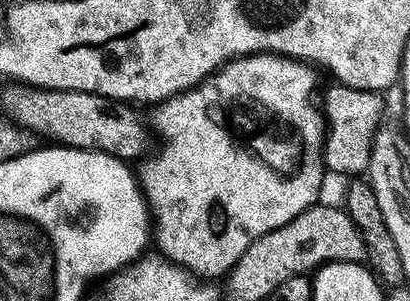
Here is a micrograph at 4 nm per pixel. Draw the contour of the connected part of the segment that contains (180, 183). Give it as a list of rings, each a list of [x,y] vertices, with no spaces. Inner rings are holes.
[[[251,53],[249,57],[238,57],[228,62],[195,88],[187,89],[184,93],[179,93],[177,97],[161,101],[153,108],[156,110],[152,113],[152,121],[150,117],[150,125],[155,136],[156,133],[160,136],[160,141],[164,146],[153,157],[145,156],[139,162],[141,165],[140,173],[138,169],[138,184],[144,194],[144,200],[148,202],[150,217],[154,222],[154,245],[161,249],[157,250],[167,260],[181,265],[183,269],[187,269],[189,273],[200,279],[223,278],[228,270],[234,267],[234,263],[238,263],[242,251],[246,251],[246,247],[254,243],[254,239],[290,223],[302,211],[317,204],[319,197],[316,196],[319,195],[320,188],[324,185],[324,173],[326,174],[324,164],[326,122],[321,102],[318,100],[318,89],[316,93],[315,72],[317,73],[317,70],[311,64],[299,59],[282,57],[278,53]]]

